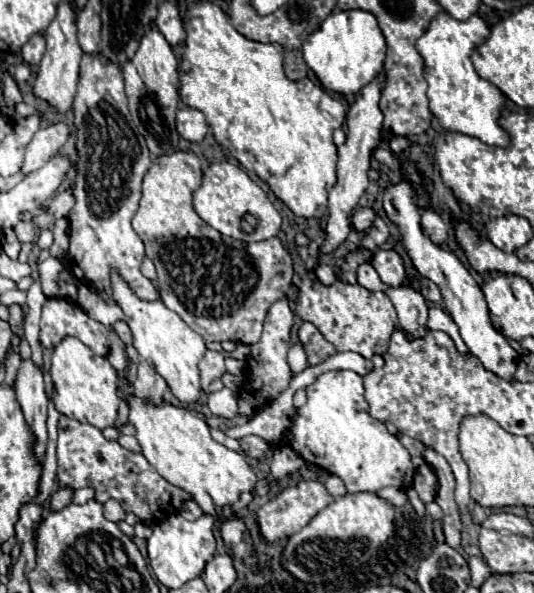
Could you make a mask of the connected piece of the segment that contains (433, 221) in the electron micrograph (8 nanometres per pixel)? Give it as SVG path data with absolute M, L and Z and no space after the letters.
M425 209L421 213L421 229L435 245L441 245L447 239L447 223L431 209Z

